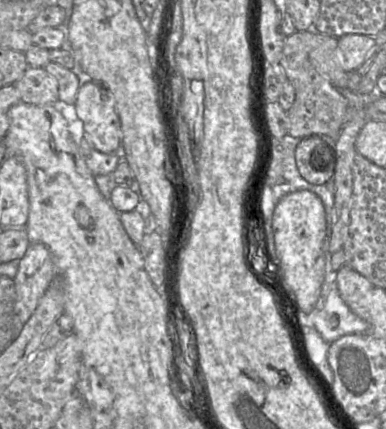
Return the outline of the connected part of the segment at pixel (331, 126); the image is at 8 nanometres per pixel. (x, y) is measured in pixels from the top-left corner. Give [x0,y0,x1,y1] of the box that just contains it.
[280,30,348,139]

